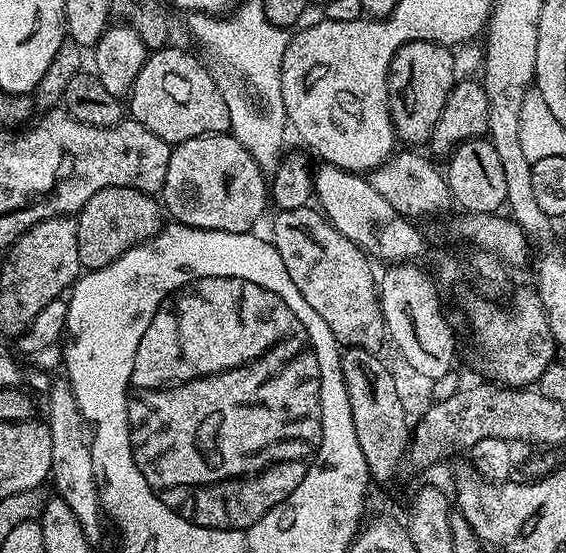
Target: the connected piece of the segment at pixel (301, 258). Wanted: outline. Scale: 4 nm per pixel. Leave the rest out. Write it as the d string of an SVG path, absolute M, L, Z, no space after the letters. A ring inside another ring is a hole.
M314 205L302 206L301 208L289 208L288 210L280 210L274 215L275 223L271 226L270 241L277 248L277 256L281 256L281 264L285 264L285 272L289 272L289 276L293 280L293 284L297 284L297 292L301 292L301 296L305 296L305 301L309 303L309 308L313 308L313 312L317 312L317 316L321 316L321 320L325 320L325 324L329 324L329 332L333 332L335 341L344 347L356 346L362 350L382 351L383 342L387 338L387 325L383 323L383 313L379 307L379 292L377 289L377 274L371 271L373 265L372 259L363 251L360 246L353 244L353 240L349 240L345 236L341 236L341 232L337 232L337 228L333 228L331 223Z

